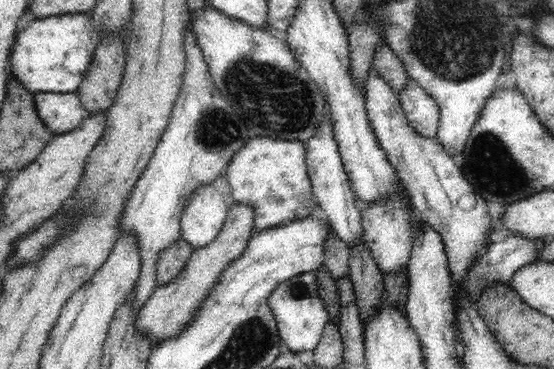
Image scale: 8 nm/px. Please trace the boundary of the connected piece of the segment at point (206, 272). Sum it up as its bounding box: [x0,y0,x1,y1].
[136,204,256,343]

